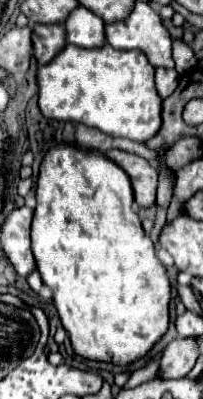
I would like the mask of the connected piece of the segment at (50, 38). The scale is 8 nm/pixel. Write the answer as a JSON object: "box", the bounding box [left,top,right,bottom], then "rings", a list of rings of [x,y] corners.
{"box":[33,25,67,65],"rings":[[[33,25],[33,49],[39,65],[47,65],[67,45],[63,25]]]}

